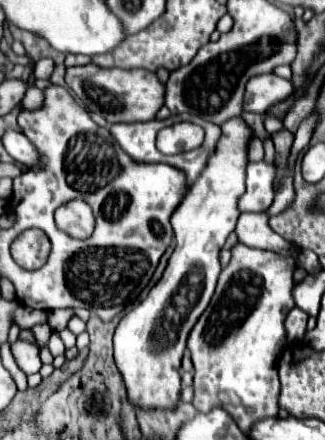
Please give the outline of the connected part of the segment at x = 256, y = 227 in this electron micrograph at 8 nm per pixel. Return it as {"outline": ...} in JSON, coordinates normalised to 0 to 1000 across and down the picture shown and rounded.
{"outline":[[[745,484],[726,511],[726,534],[738,552],[782,566],[825,566],[862,580],[898,575],[898,561],[831,520],[818,484]]]}

